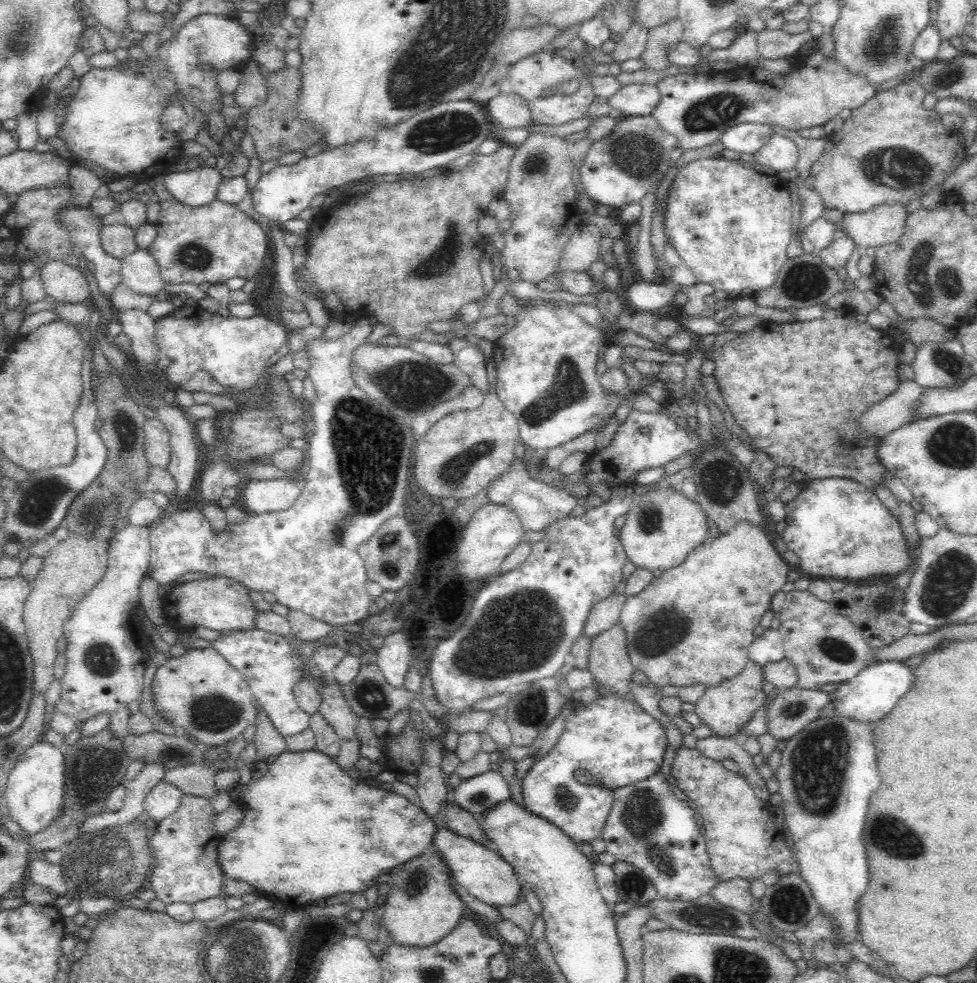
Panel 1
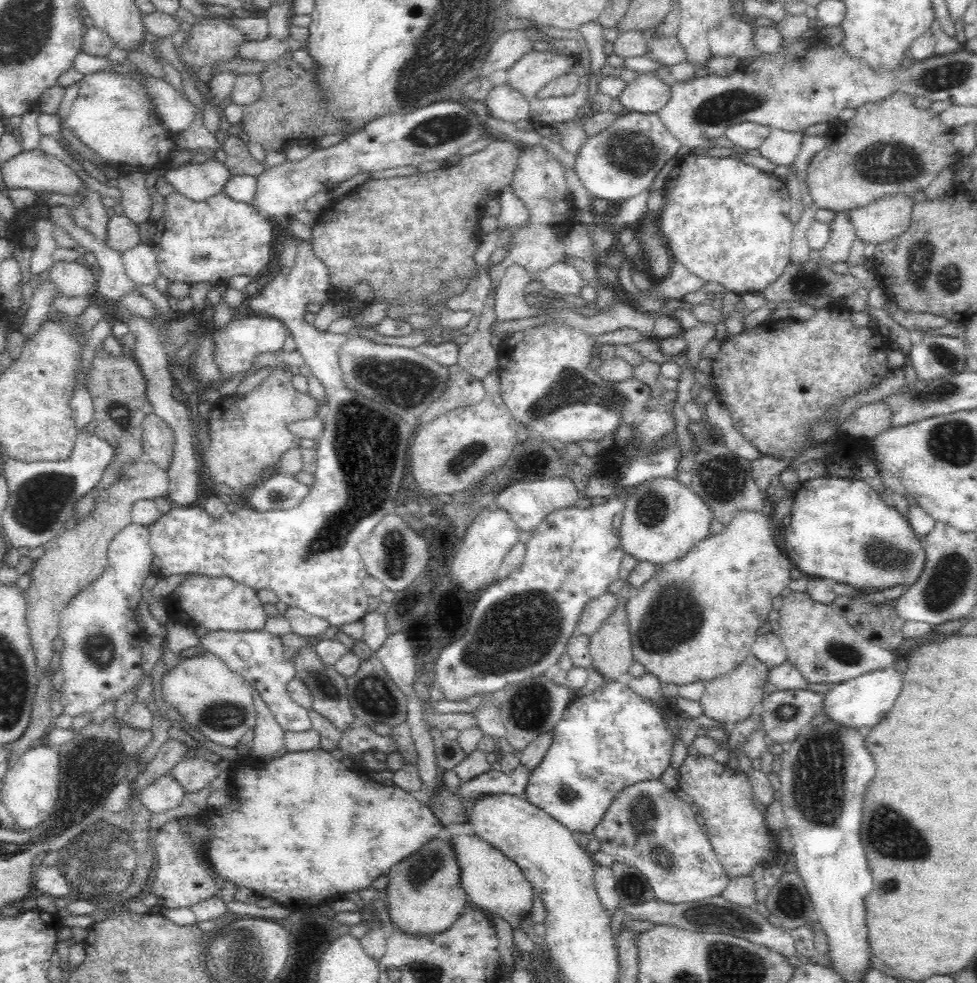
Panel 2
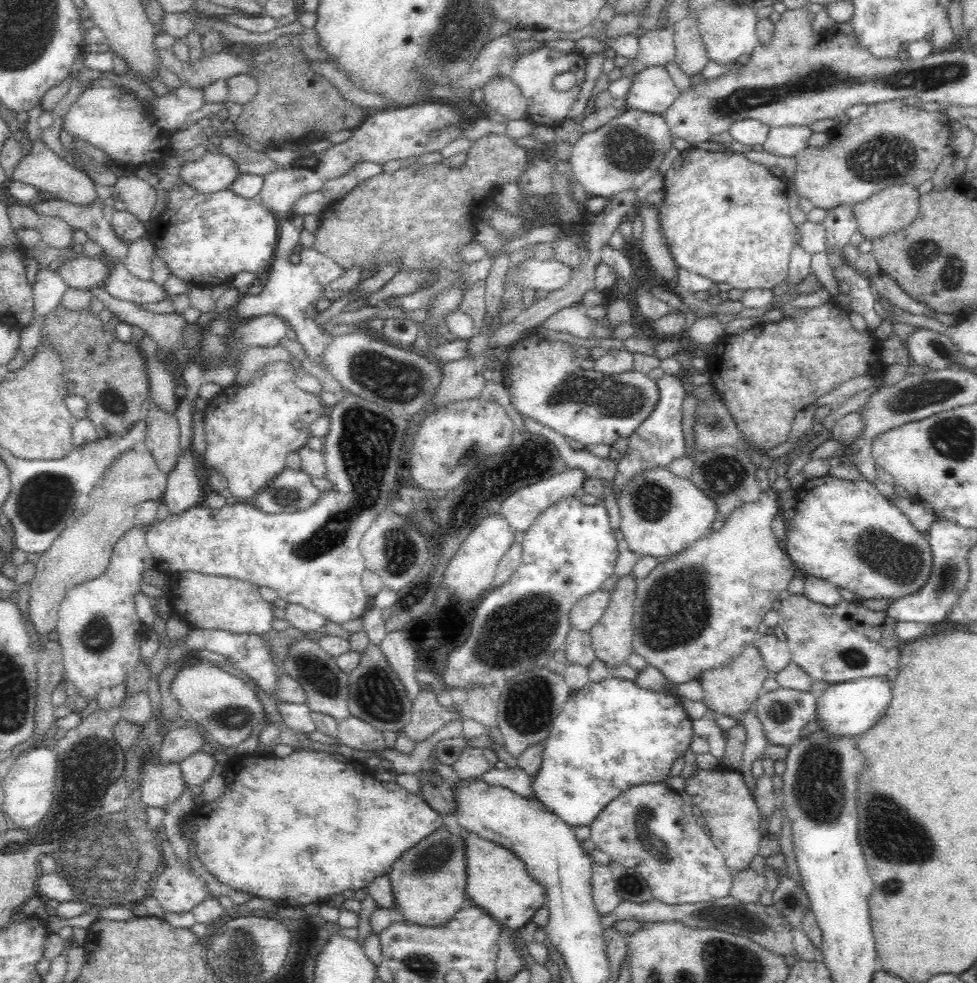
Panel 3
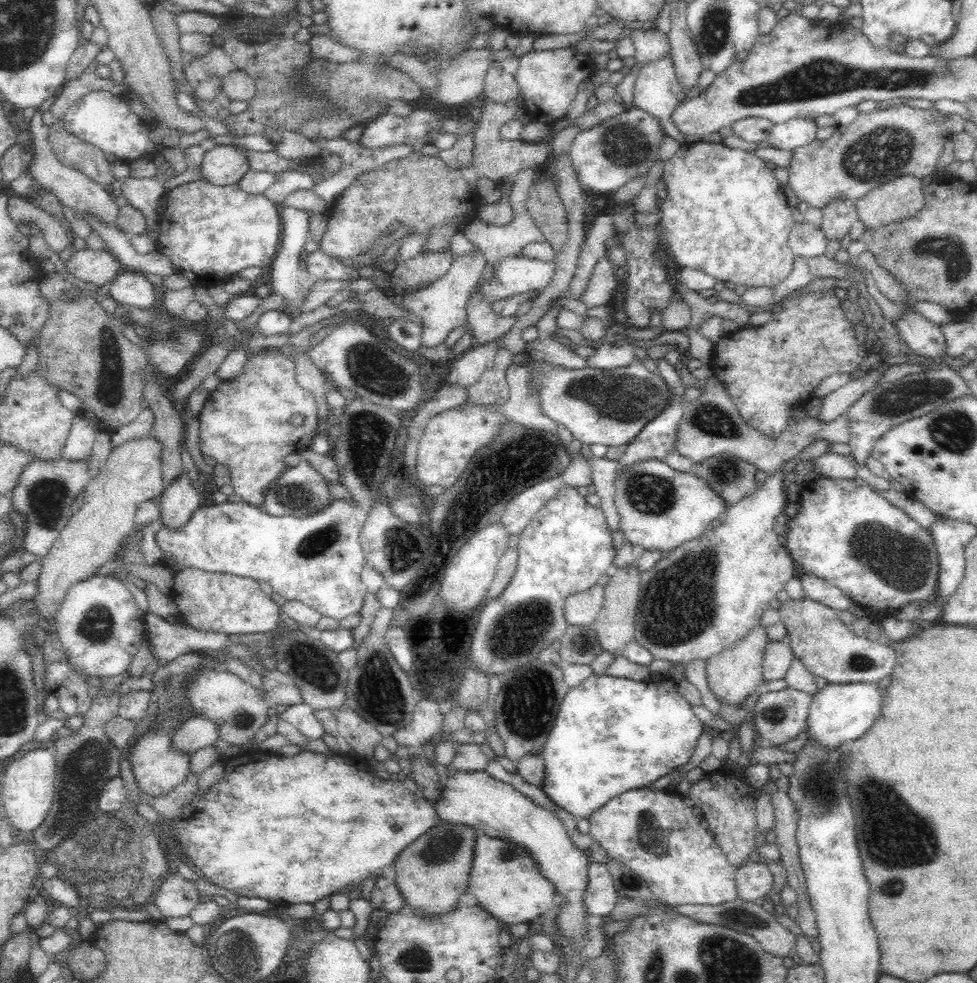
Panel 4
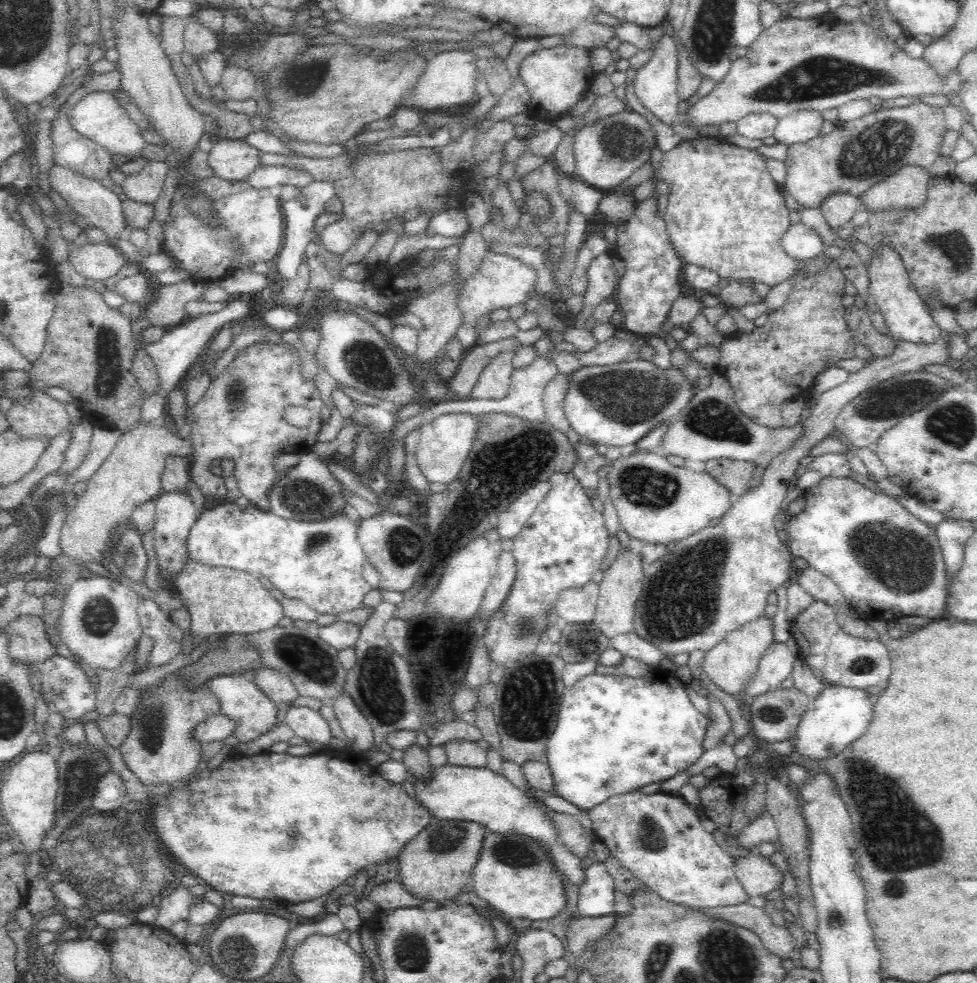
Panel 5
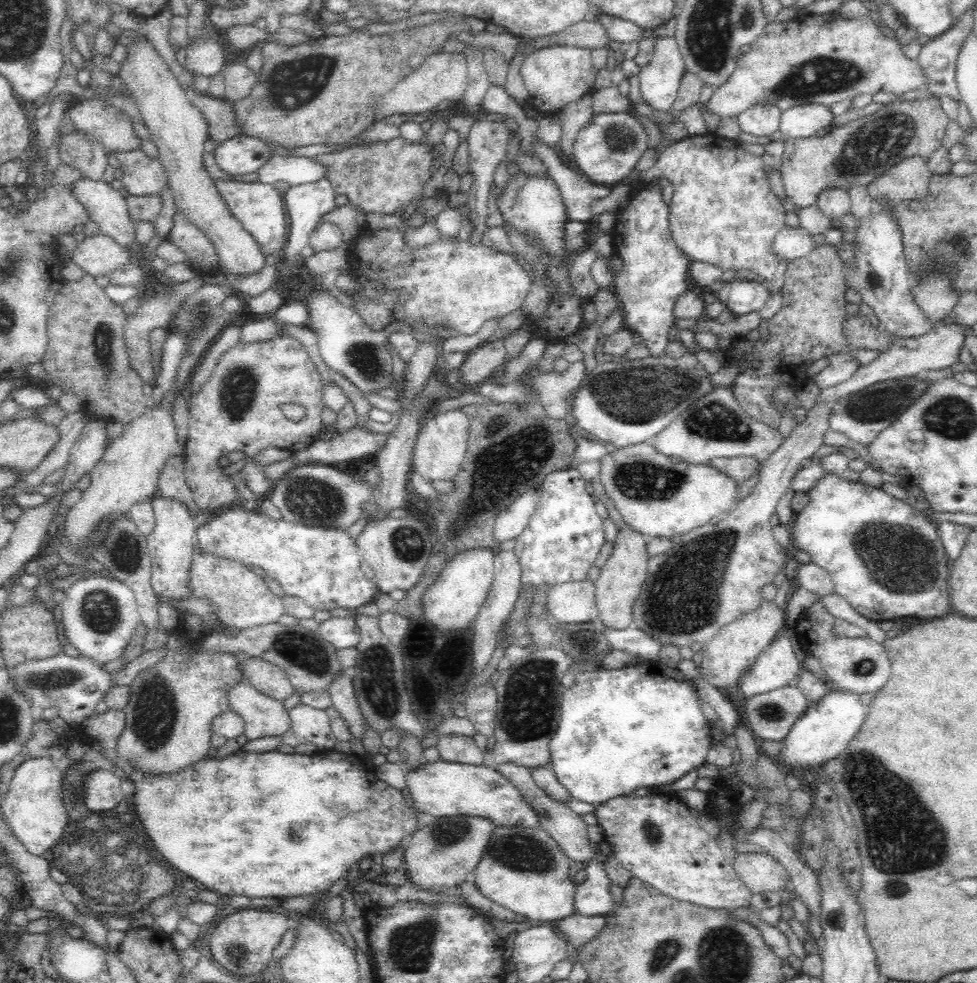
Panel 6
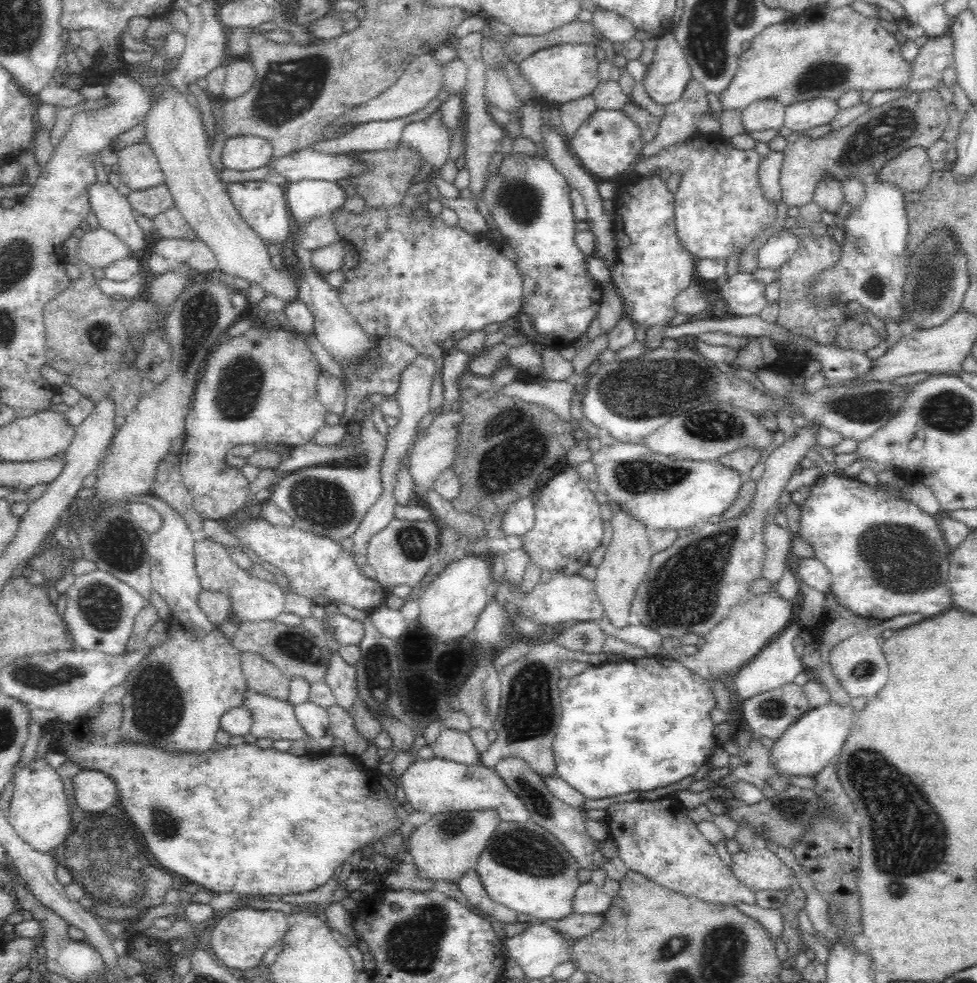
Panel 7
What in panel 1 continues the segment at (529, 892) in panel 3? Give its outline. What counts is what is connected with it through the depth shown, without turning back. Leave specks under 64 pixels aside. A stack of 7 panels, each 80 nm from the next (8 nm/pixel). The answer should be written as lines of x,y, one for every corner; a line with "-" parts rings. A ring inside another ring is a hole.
445,827
437,828
432,845
447,865
452,880
462,885
475,899
491,906
514,905
518,901
521,879
495,849
481,846
470,838
462,838

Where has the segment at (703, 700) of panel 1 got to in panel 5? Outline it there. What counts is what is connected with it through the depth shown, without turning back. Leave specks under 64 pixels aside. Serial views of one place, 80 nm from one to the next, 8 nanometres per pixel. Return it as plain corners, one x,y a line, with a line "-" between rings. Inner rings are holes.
764,614
754,622
748,622
742,626
742,630
734,630
728,636
713,646
703,656
703,672
714,683
716,688
720,688
736,698
740,692
745,691
751,680
758,672
758,665
765,650
774,642
772,638
772,619
764,617

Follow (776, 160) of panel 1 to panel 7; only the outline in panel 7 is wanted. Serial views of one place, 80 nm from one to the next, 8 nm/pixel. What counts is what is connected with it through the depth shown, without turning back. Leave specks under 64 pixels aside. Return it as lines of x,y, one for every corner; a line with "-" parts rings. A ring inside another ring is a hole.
813,98
785,107
783,126
792,133
804,133
816,126
828,124
838,112
834,99

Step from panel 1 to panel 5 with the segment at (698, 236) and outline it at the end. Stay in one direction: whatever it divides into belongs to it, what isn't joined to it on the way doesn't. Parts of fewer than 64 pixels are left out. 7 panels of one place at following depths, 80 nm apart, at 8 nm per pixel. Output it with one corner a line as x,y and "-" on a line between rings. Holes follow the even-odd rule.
692,138
663,154
659,180
668,186
668,204
662,213
668,238
684,264
706,267
720,278
750,280
776,286
784,282
802,262
786,254
780,241
791,225
790,209
780,193
779,184
766,168
766,160
756,151
733,146
724,138

